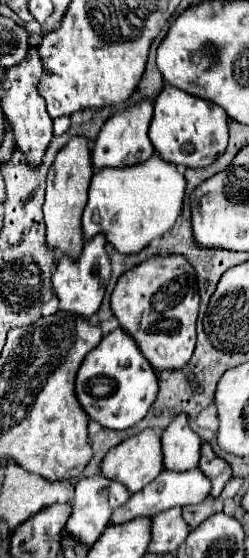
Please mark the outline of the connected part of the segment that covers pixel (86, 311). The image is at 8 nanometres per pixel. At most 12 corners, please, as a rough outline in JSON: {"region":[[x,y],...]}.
{"region":[[95,236],[77,262],[53,274],[59,310],[89,320],[101,306],[111,264]]}

